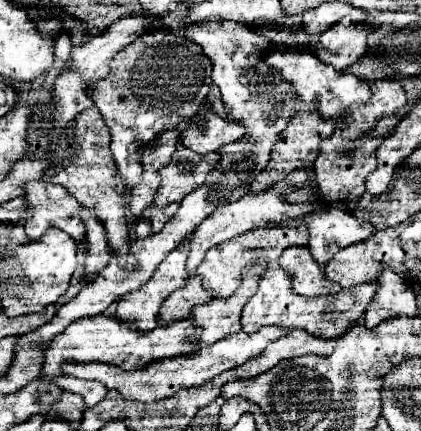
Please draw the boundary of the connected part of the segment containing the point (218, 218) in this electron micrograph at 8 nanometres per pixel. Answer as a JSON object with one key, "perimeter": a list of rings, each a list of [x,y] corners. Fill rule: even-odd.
{"perimeter":[[[297,170],[293,172],[291,176],[287,176],[285,180],[277,182],[271,190],[267,192],[261,192],[261,194],[245,194],[241,200],[237,202],[231,202],[227,206],[223,206],[221,210],[215,210],[209,218],[205,218],[189,236],[189,258],[187,258],[187,272],[189,276],[195,274],[197,266],[203,262],[205,258],[205,252],[225,240],[231,240],[233,236],[239,236],[243,232],[249,232],[251,228],[257,228],[257,226],[263,226],[263,224],[269,224],[269,222],[281,222],[281,206],[283,206],[283,194],[291,192],[293,190],[293,184],[305,184],[305,182],[311,182],[315,184],[315,176],[313,174],[307,174],[305,170]]]}

